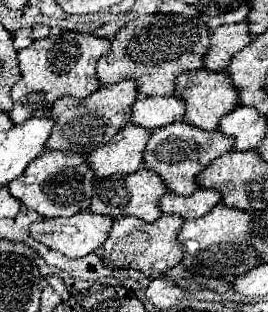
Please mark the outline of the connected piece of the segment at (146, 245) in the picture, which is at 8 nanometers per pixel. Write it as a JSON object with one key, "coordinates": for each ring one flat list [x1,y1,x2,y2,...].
{"coordinates":[[163,215,155,223,143,223,137,217,121,217,113,223,109,237,101,249,97,249,97,255,101,253,103,263,111,269,139,269,145,277,157,279,181,261,181,245,177,245,181,221,179,215]]}

